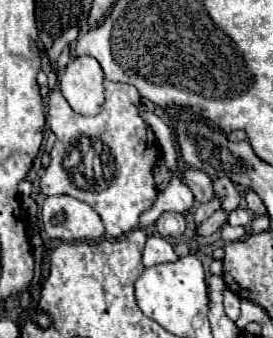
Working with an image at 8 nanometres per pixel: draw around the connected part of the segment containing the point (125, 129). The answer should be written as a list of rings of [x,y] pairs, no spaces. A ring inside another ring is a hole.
[[[105,80],[105,104],[97,116],[83,116],[73,112],[73,108],[63,98],[61,90],[55,86],[49,94],[47,120],[49,128],[55,132],[57,140],[51,150],[51,164],[39,180],[41,192],[45,196],[67,194],[83,200],[95,208],[101,216],[105,234],[119,238],[139,224],[139,214],[149,208],[157,198],[157,188],[153,184],[151,166],[159,156],[159,144],[153,130],[139,116],[137,104],[141,96],[135,86]],[[81,138],[85,138],[85,166],[89,162],[89,172],[85,170],[65,170],[63,162],[71,148],[75,148]]]

